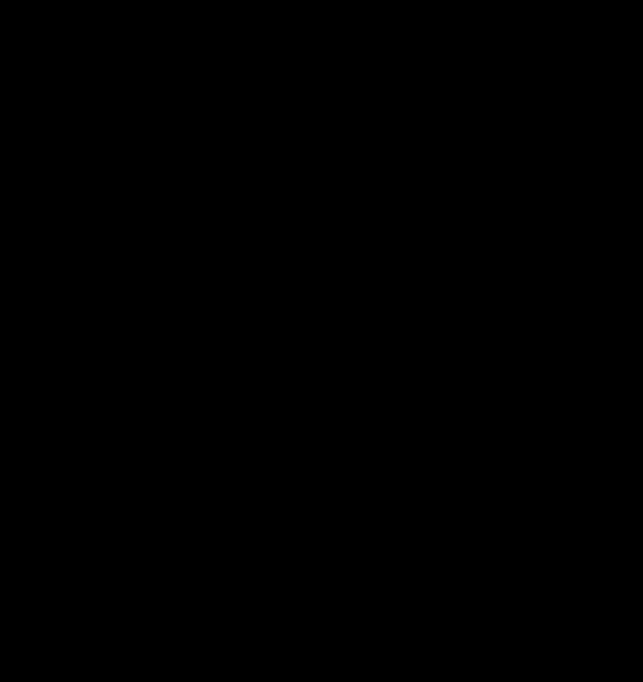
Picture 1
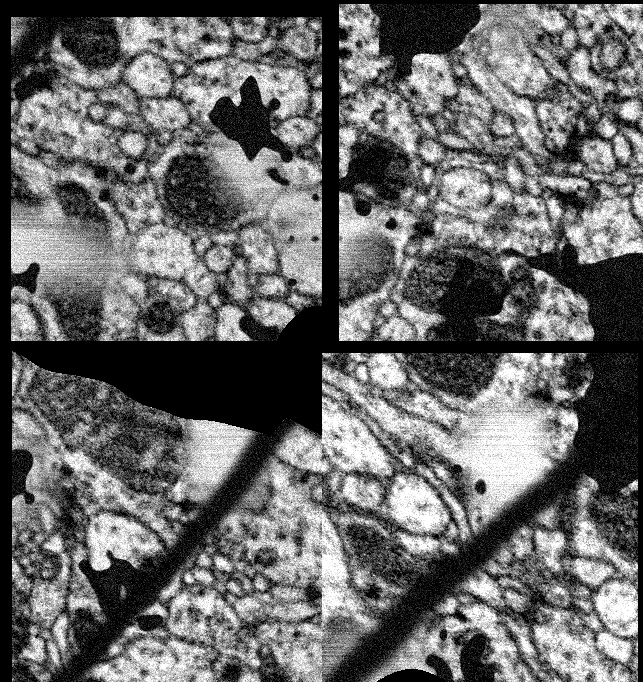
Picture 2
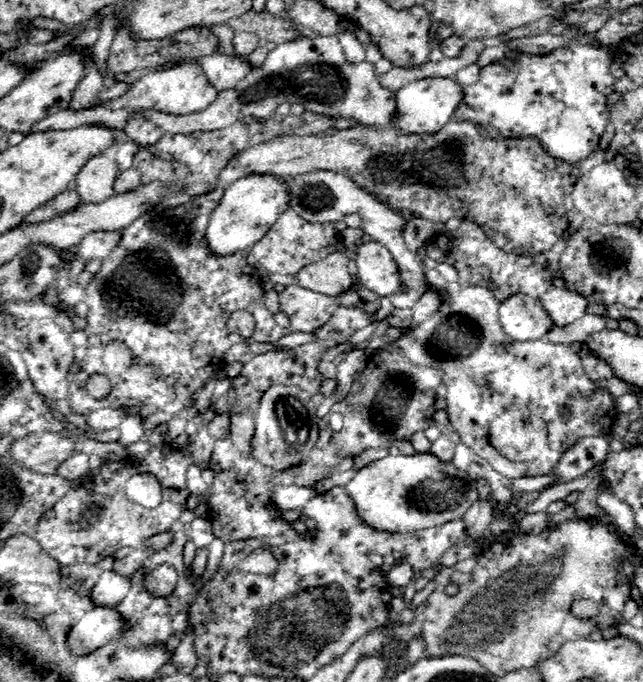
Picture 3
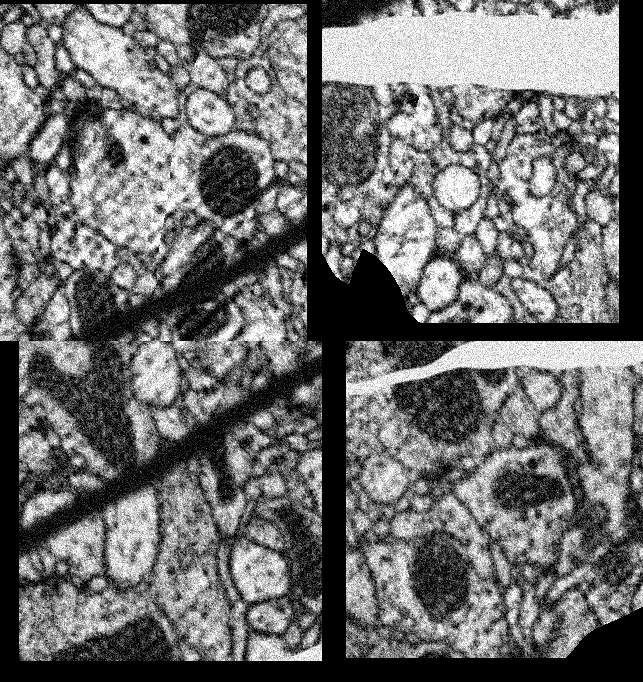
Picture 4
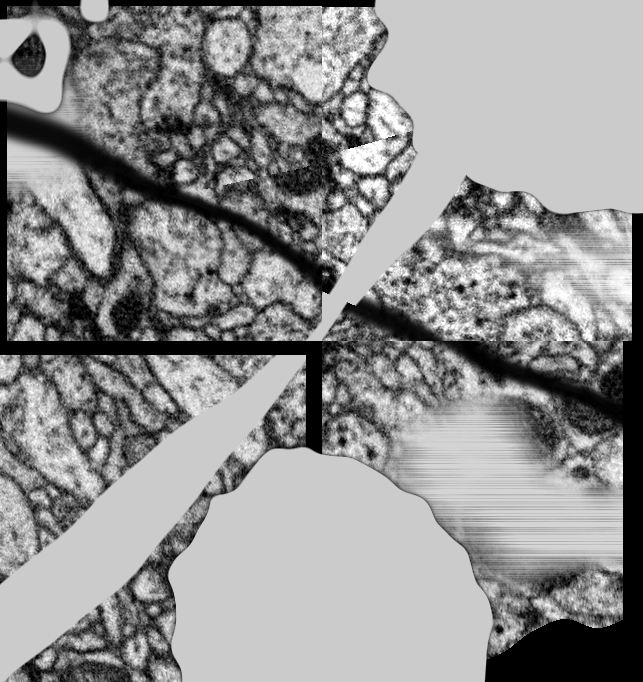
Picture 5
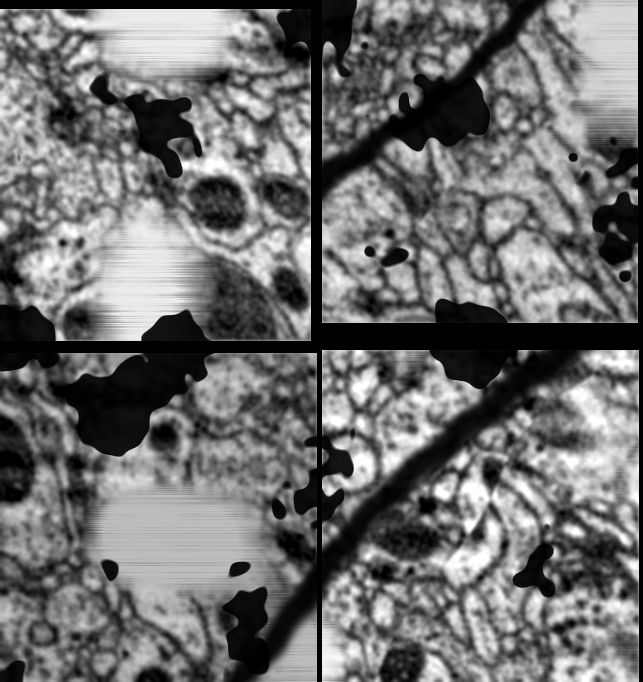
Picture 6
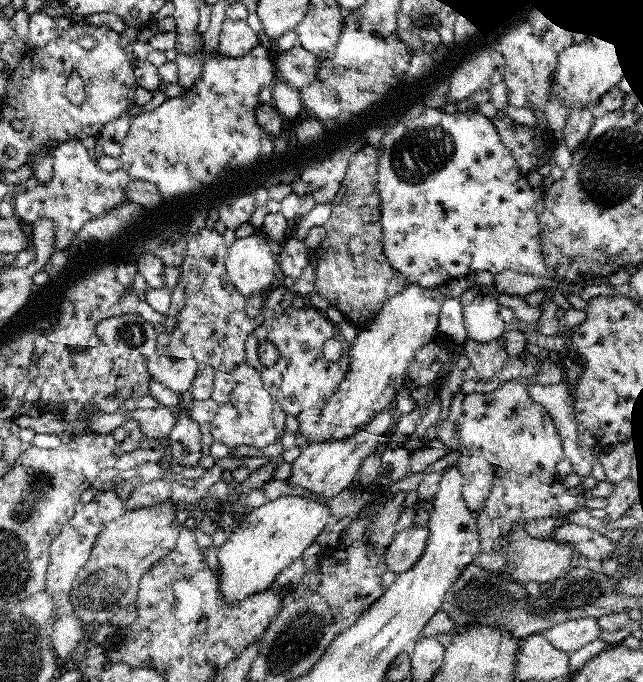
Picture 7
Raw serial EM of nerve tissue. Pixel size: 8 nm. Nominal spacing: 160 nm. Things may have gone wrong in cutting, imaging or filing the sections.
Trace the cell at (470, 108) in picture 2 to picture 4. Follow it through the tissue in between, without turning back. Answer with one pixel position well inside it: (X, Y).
(596, 315)

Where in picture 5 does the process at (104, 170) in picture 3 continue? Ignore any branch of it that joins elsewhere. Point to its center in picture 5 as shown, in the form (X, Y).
(150, 586)

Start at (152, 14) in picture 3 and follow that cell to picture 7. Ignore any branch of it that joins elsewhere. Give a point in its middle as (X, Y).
(479, 670)

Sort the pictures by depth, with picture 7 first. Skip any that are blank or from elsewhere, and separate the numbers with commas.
7, 5, 6, 3, 4, 2

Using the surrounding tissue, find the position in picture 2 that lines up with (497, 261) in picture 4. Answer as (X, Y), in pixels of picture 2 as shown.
(536, 18)

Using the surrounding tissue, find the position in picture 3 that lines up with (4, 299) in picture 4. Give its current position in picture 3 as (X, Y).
(476, 576)

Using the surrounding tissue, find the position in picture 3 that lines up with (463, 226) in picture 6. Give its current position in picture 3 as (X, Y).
(78, 106)

